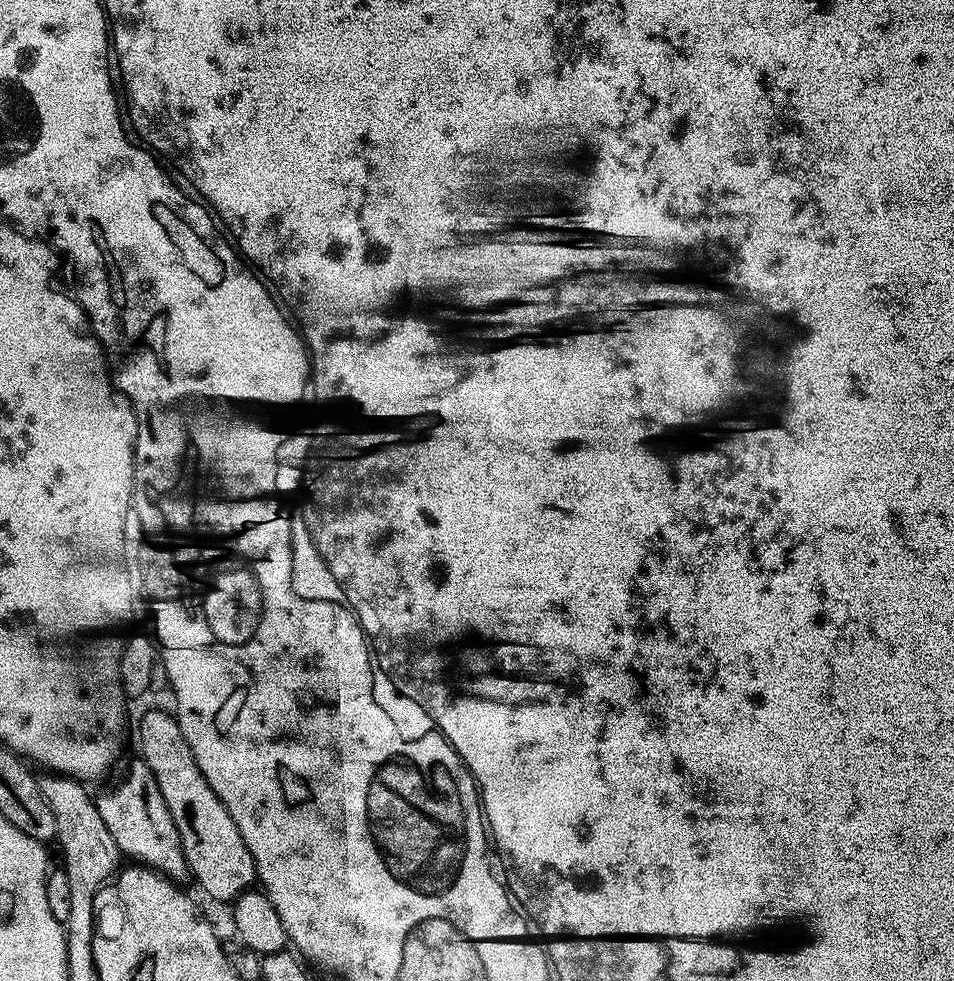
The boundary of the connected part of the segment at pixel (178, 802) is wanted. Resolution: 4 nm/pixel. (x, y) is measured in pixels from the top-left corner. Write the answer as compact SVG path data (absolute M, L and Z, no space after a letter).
M171 711L168 712L148 712L140 720L140 752L144 764L150 766L150 774L154 774L154 778L158 784L158 790L162 792L162 798L166 800L166 806L170 810L170 814L174 818L174 826L178 826L178 834L180 835L181 846L184 848L184 858L188 863L188 871L191 879L200 883L200 888L212 900L221 900L225 906L231 905L243 893L249 891L257 883L256 863L250 854L250 850L246 846L246 842L242 842L242 834L238 834L238 826L234 826L234 818L230 818L230 810L226 810L226 806L222 806L222 802L218 798L218 794L214 794L214 790L210 786L210 782L206 782L206 778L202 774L202 770L198 766L198 762L194 758L194 754L190 750L190 746L186 742L186 738L180 729L180 723L176 720L175 715Z

